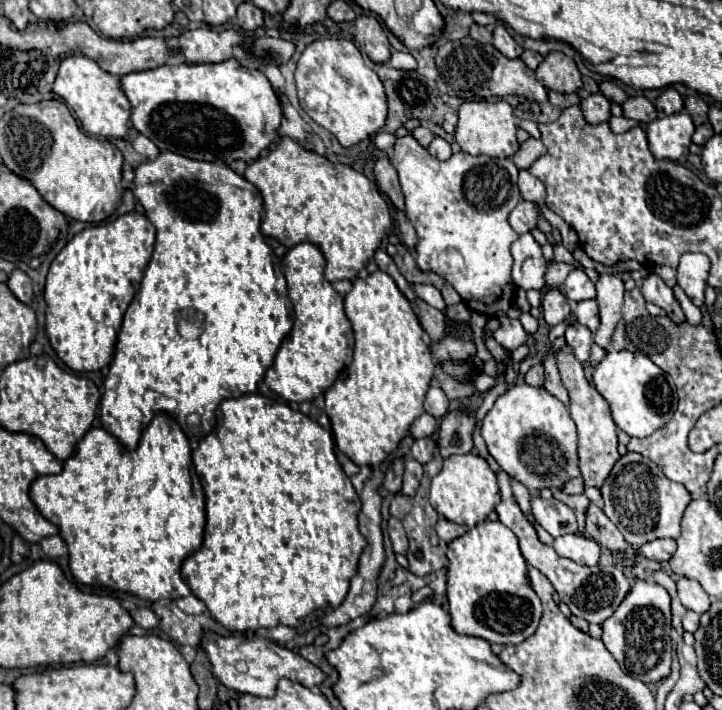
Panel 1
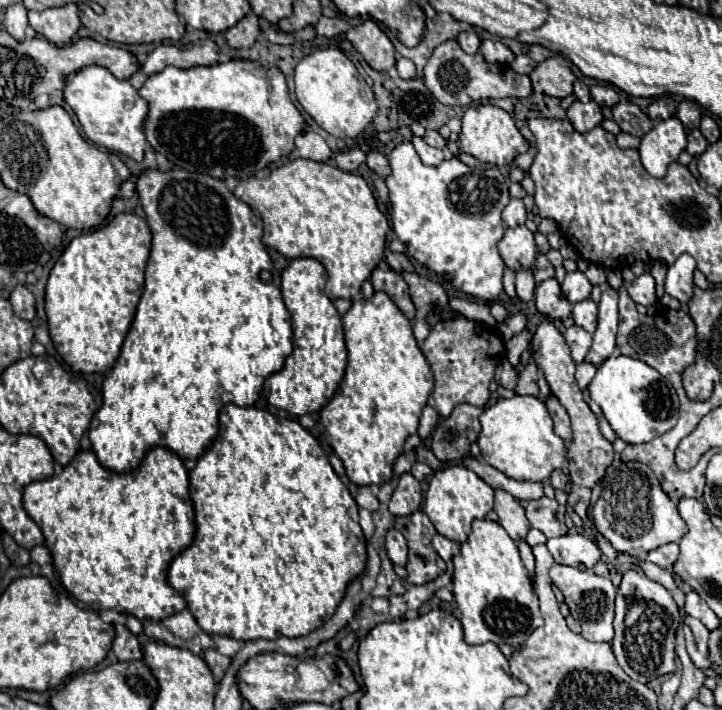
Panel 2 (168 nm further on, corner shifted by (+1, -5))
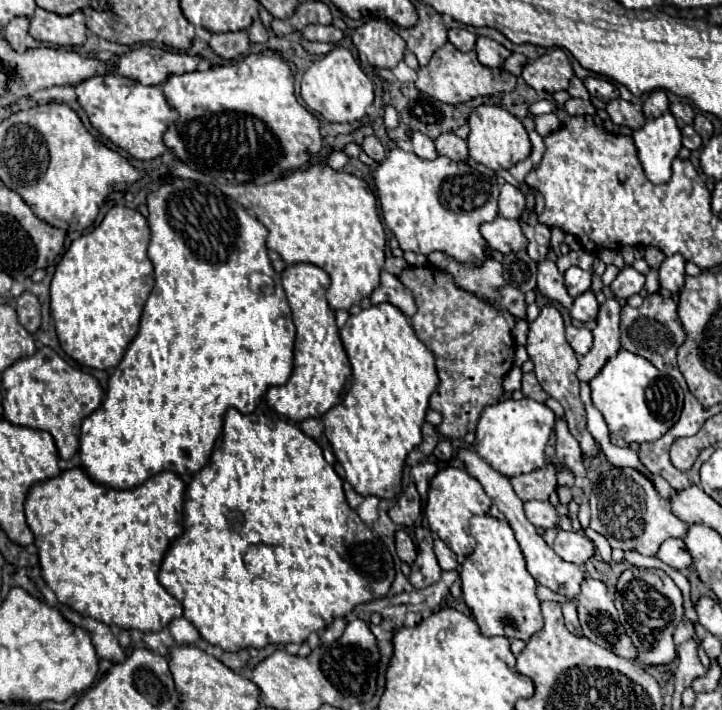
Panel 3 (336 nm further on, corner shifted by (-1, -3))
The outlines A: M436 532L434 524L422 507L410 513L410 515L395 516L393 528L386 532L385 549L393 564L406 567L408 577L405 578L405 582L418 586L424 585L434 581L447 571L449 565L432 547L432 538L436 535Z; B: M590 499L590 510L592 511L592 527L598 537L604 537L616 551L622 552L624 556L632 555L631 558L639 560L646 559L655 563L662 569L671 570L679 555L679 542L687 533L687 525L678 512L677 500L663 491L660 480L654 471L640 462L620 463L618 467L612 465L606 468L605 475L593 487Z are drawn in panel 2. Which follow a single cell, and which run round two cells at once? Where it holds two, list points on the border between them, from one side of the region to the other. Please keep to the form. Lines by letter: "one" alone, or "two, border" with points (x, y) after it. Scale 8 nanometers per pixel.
A: two, border (393, 528), (397, 528), (401, 532), (406, 542), (407, 557), (405, 566)
B: two, border (678, 542), (665, 542), (651, 550), (645, 557)

